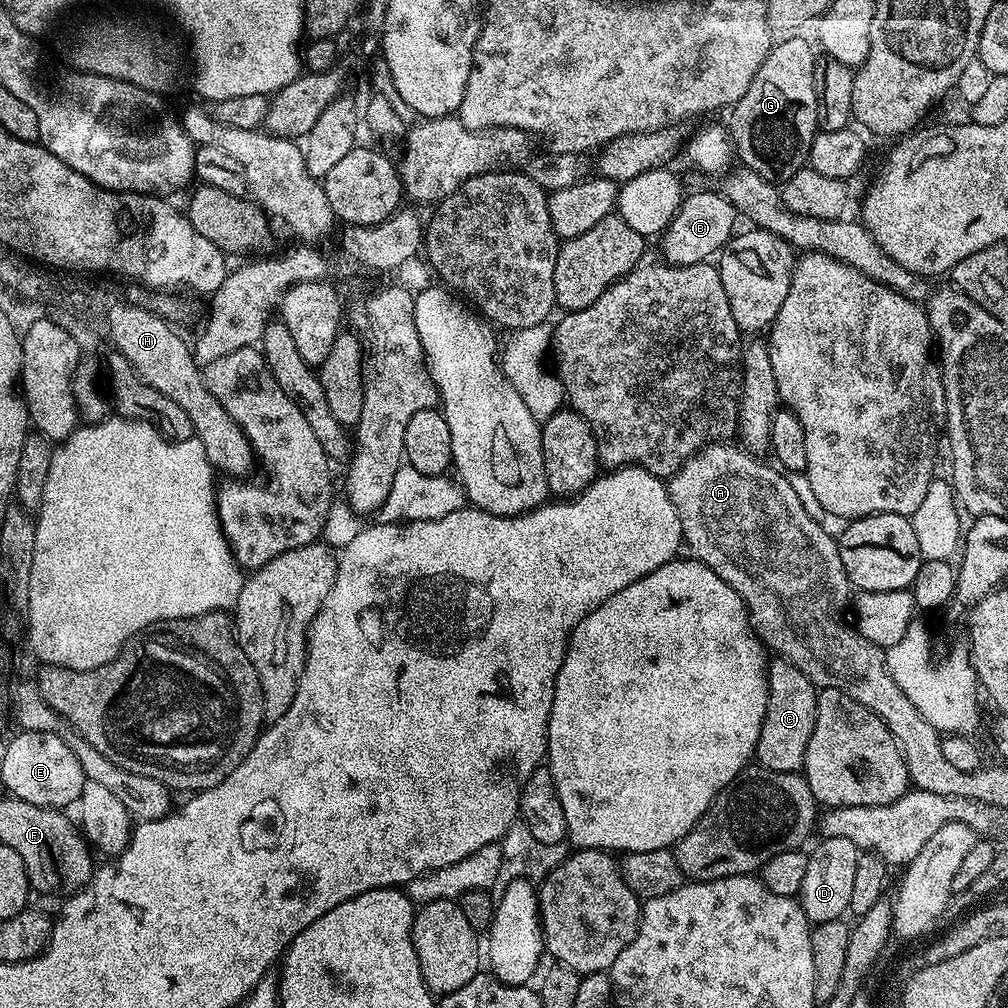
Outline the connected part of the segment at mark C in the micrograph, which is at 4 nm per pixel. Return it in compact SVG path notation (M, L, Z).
M772 658L767 661L766 667L768 701L754 760L759 767L766 770L800 772L806 762L806 746L810 746L810 734L814 734L818 689L790 660Z

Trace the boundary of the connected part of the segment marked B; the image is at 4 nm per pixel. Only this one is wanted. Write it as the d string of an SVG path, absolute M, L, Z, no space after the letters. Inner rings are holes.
M719 191L692 192L689 196L687 193L681 199L675 218L662 233L663 259L669 264L702 264L711 261L737 231L736 220L738 221L736 207Z

